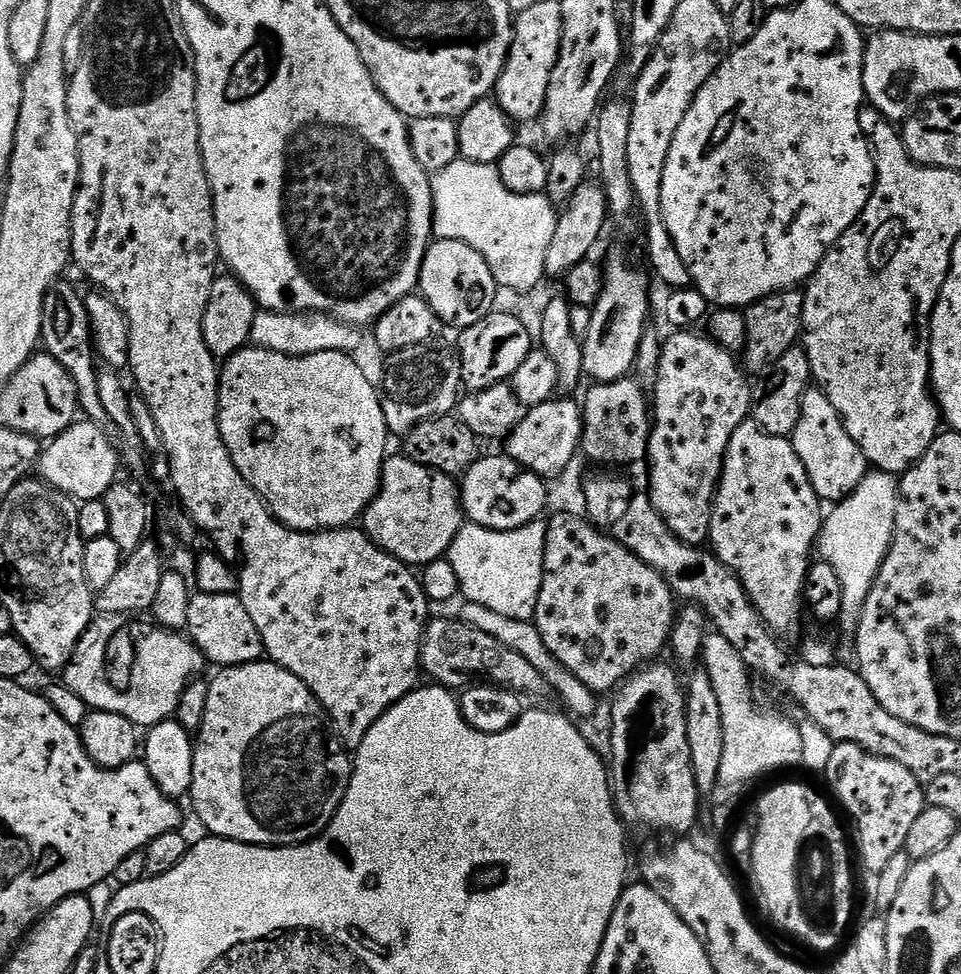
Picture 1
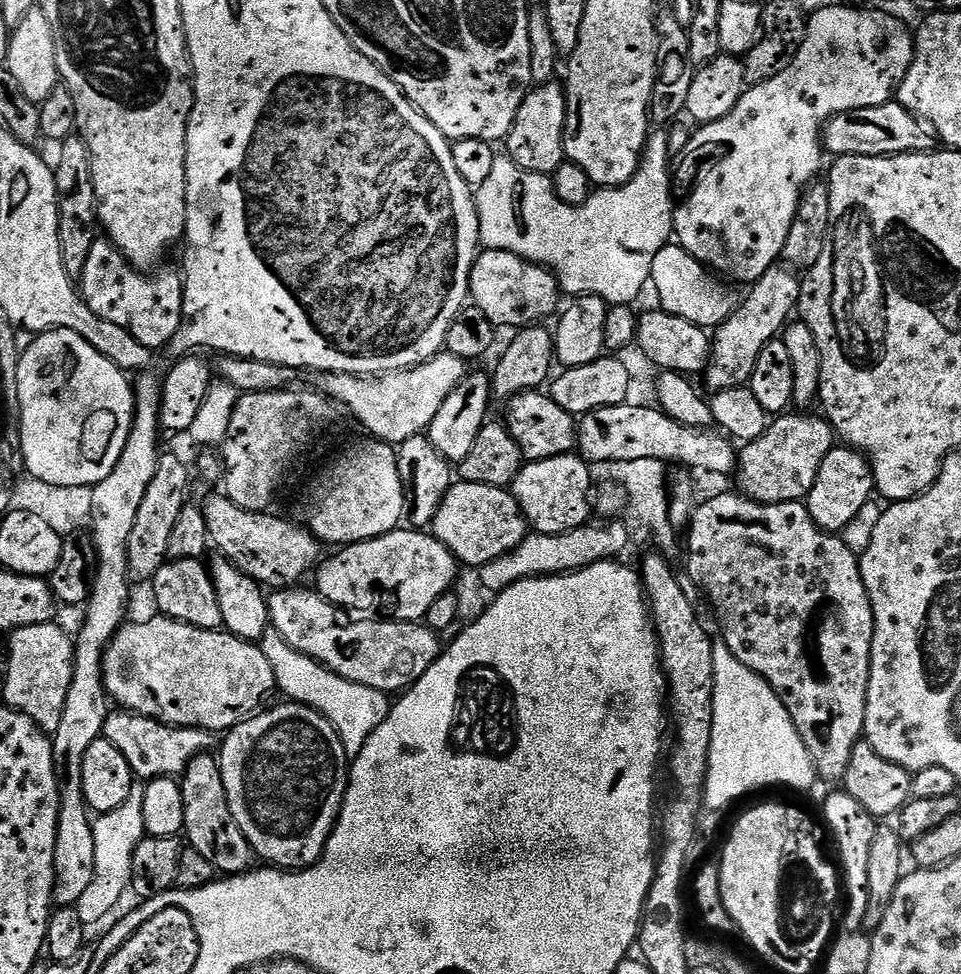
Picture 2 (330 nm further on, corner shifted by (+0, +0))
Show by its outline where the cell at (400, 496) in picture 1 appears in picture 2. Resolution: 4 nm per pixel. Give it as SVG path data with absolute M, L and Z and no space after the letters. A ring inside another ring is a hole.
M456 482L446 498L442 498L442 506L438 506L438 514L432 520L430 532L446 546L446 550L453 553L461 565L469 564L473 570L479 570L485 564L494 562L494 558L504 556L518 547L529 535L530 529L508 488Z

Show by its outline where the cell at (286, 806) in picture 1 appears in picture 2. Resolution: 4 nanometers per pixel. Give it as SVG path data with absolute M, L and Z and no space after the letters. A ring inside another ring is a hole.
M293 702L282 703L284 704L278 705L277 708L265 707L263 710L241 720L235 728L223 737L223 740L225 739L224 745L221 746L220 752L218 751L218 759L222 770L222 782L226 786L226 798L230 802L230 814L234 814L234 822L238 822L242 834L246 834L253 853L259 859L261 856L264 859L261 861L265 865L275 866L280 870L299 870L315 864L324 853L324 847L328 845L332 828L336 824L337 818L340 817L340 808L344 805L344 791L348 788L350 759L344 752L343 742L340 741L335 726L326 717L306 705Z

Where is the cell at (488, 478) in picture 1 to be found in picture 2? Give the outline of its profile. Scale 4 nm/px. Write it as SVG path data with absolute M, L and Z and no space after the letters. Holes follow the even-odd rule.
M579 454L555 456L545 460L529 460L521 468L520 473L510 485L512 497L518 502L520 513L524 515L529 529L542 534L562 534L575 528L585 527L589 523L588 515L594 512L594 500L592 496L592 472L589 461Z

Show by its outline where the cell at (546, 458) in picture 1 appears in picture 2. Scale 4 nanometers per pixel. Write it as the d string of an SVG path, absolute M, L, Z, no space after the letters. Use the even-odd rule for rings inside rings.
M625 402L614 406L606 406L593 412L585 412L583 416L579 417L576 430L579 455L589 462L595 462L595 460L602 460L602 462L614 460L632 462L635 459L655 458L683 466L689 470L701 468L704 472L730 472L730 474L737 471L738 448L725 433L706 428L691 428L672 420L667 414L660 411L659 407L647 408L644 404L636 405L632 403Z

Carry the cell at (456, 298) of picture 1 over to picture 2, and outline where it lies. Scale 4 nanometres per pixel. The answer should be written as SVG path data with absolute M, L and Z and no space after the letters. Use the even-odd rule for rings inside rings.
M484 250L477 255L472 267L472 277L468 279L470 300L475 307L486 314L497 326L519 330L535 325L543 316L555 313L556 299L562 296L555 275L540 264L532 264L509 252Z

